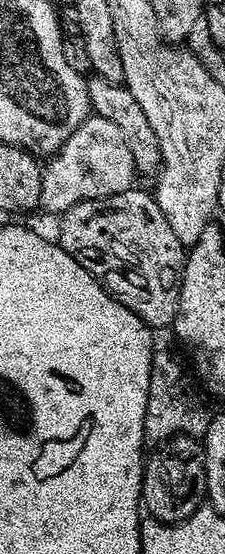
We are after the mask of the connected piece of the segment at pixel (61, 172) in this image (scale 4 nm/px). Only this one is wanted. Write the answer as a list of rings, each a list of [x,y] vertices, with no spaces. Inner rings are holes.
[[[95,114],[89,115],[87,120],[80,123],[78,130],[74,130],[74,134],[66,138],[64,145],[42,169],[39,207],[56,214],[63,214],[68,208],[84,200],[122,194],[133,187],[132,179],[137,179],[138,176],[134,158],[124,139],[118,134],[118,126]]]

